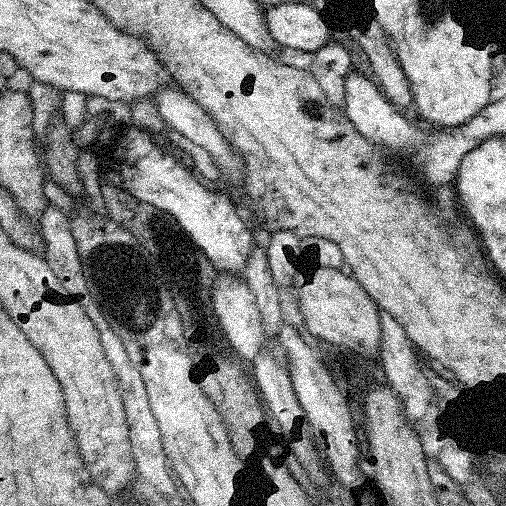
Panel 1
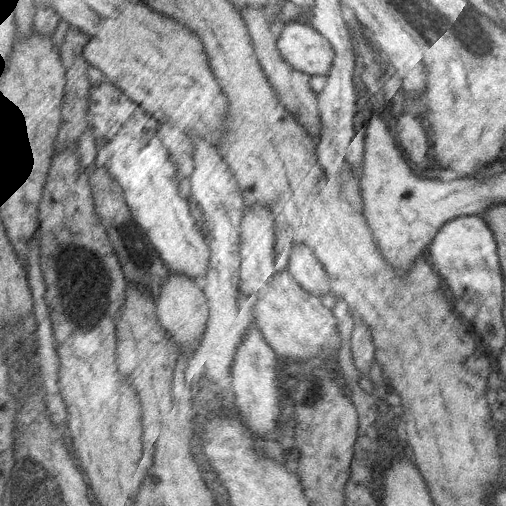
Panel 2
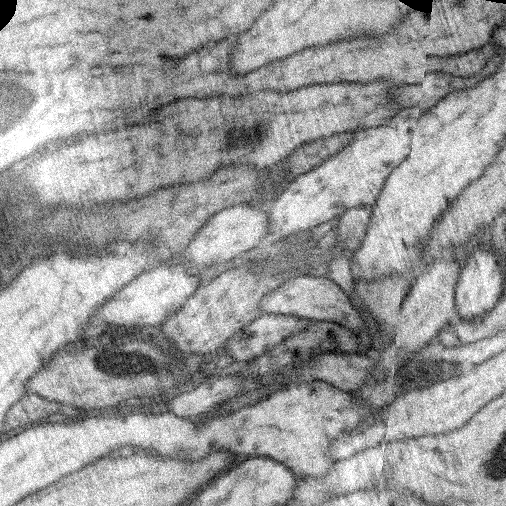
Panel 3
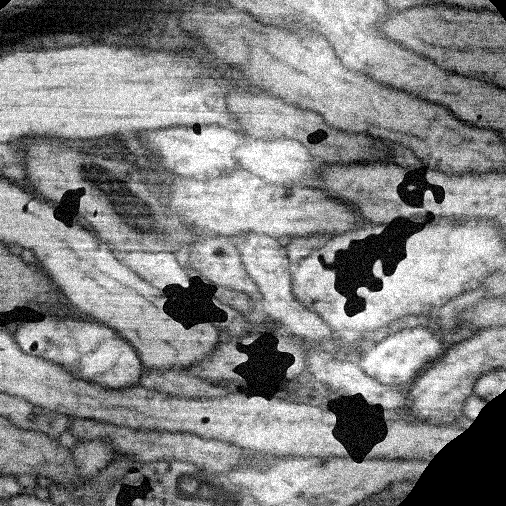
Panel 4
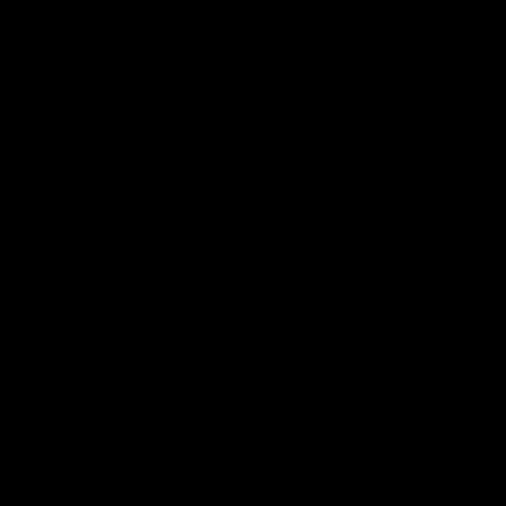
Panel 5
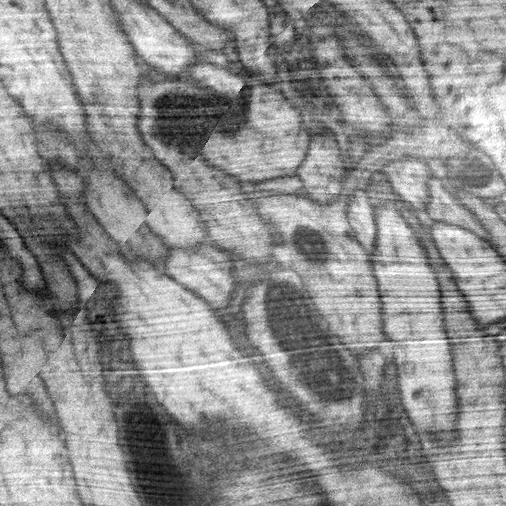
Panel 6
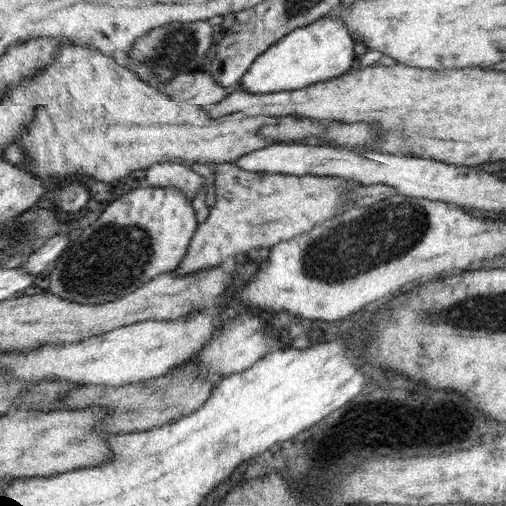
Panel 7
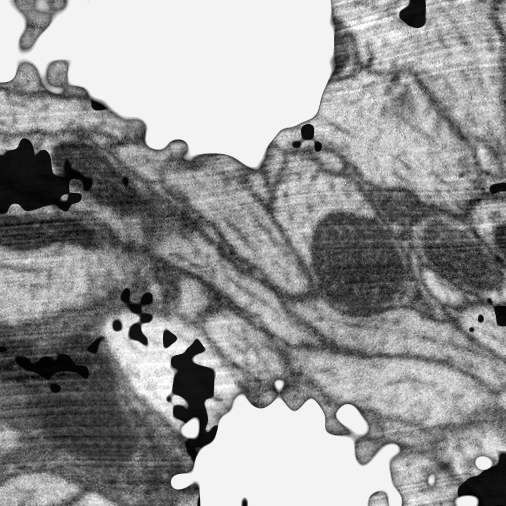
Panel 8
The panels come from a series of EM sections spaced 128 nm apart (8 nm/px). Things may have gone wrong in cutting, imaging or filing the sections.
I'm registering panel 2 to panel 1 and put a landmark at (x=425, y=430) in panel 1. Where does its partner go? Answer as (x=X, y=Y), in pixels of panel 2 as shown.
(x=358, y=455)

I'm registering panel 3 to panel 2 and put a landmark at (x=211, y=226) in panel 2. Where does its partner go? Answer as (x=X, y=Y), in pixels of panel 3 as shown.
(x=301, y=254)

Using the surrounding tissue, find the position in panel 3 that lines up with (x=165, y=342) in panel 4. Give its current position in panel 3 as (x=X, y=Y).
(x=287, y=427)

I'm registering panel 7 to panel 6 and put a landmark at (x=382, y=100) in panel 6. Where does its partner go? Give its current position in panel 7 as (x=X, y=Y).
(x=105, y=96)

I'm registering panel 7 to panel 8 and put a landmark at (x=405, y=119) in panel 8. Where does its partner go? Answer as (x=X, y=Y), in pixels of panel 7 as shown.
(x=49, y=89)

